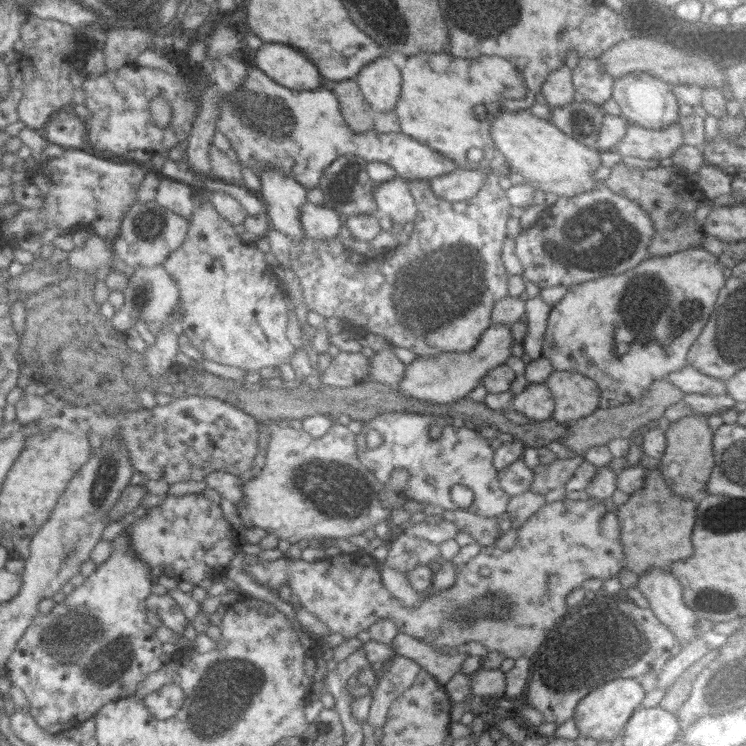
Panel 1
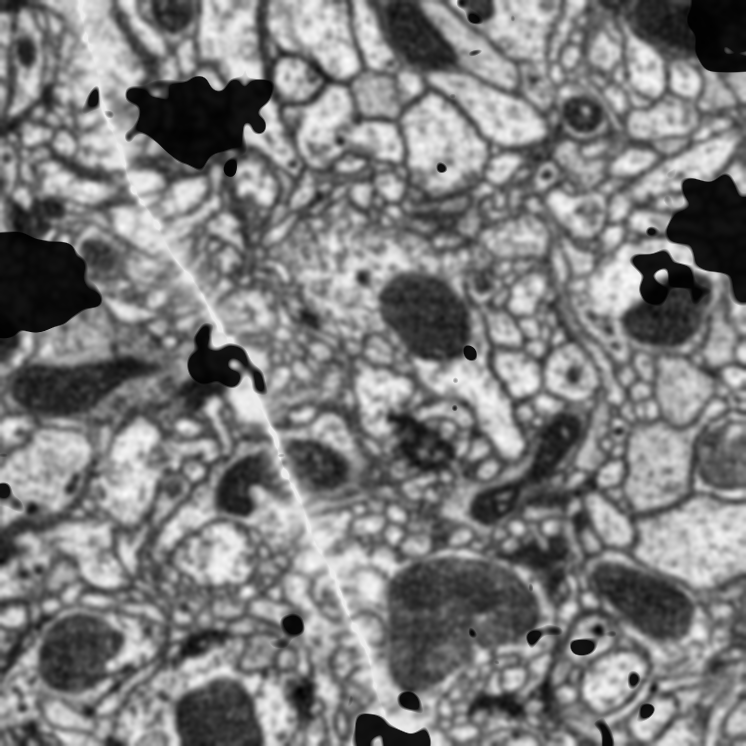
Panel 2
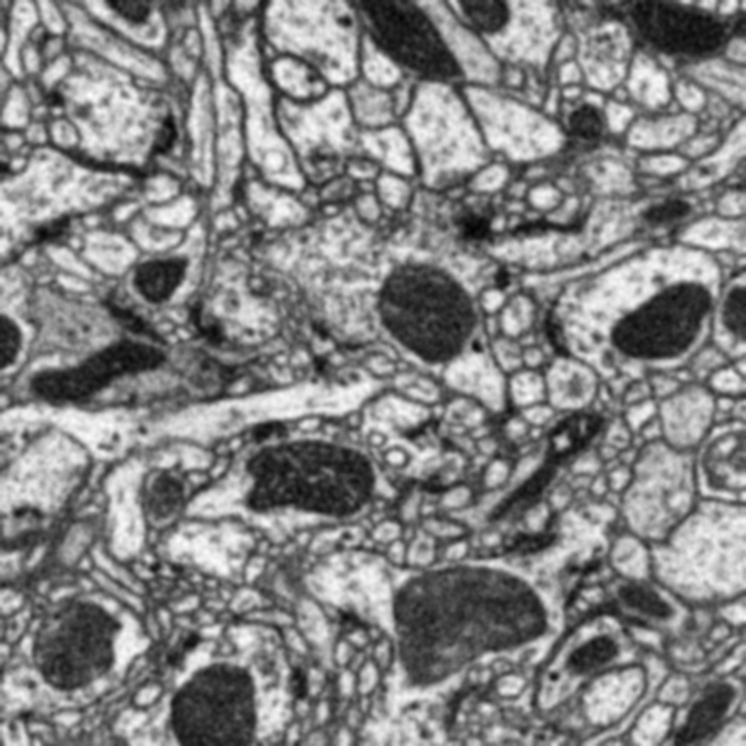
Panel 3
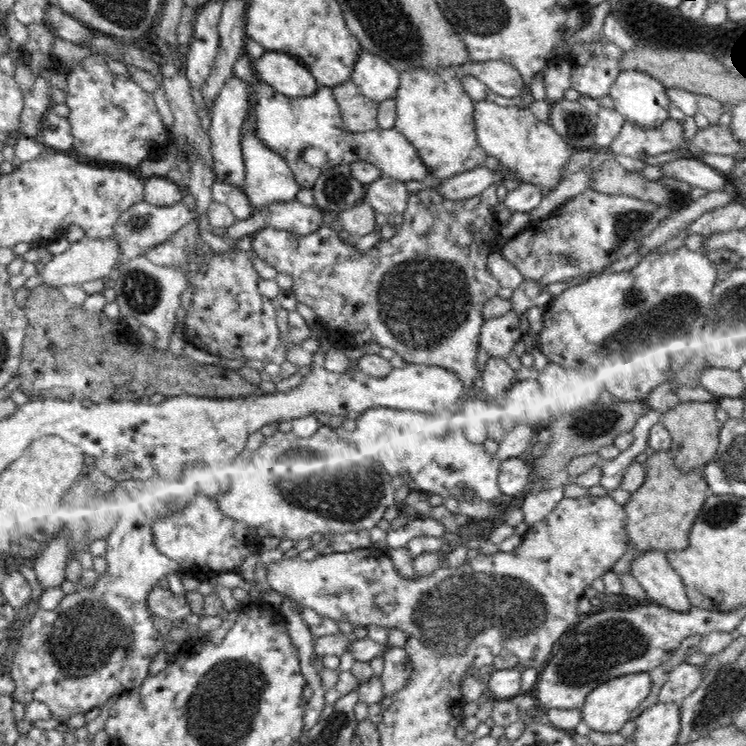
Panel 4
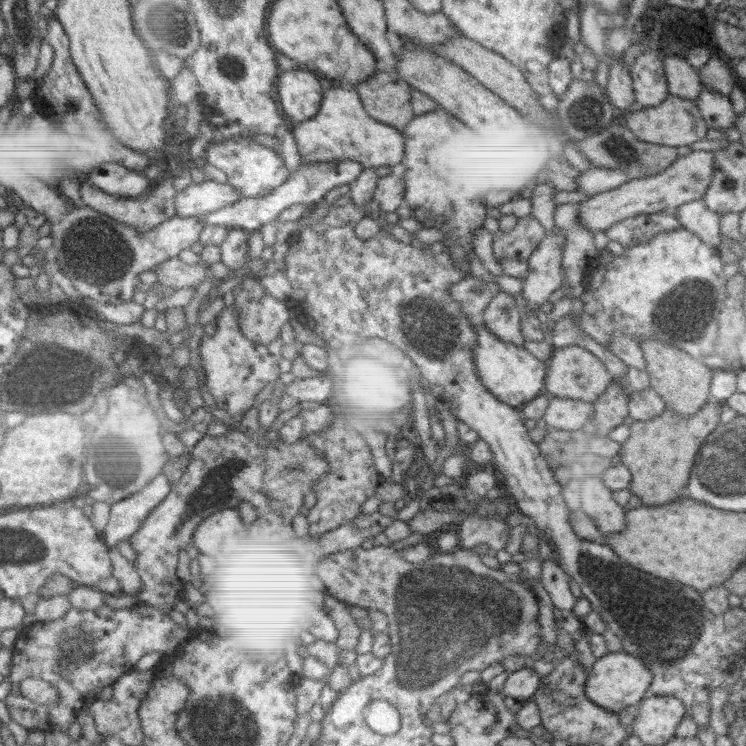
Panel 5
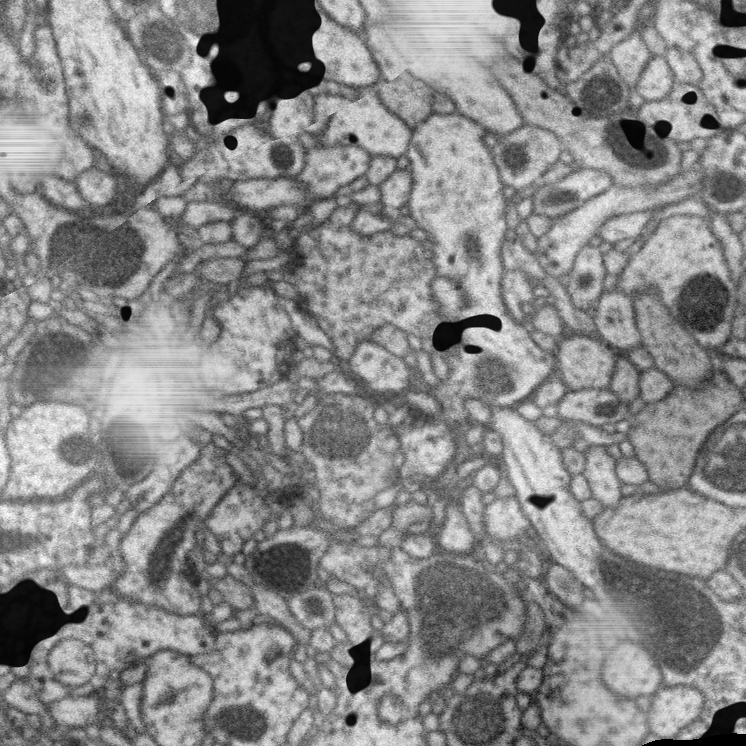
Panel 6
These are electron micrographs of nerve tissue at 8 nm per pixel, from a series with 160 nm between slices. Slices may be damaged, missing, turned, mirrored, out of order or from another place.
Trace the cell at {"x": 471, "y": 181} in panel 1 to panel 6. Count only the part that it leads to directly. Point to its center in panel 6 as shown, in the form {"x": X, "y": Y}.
{"x": 522, "y": 158}

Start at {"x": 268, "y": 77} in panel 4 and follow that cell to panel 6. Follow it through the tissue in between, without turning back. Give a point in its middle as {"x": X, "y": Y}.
{"x": 290, "y": 120}

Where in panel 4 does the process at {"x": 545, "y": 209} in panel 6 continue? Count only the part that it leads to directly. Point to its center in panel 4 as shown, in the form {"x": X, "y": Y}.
{"x": 698, "y": 175}

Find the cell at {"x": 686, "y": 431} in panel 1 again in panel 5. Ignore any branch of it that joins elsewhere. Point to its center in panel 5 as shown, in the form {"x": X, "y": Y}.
{"x": 686, "y": 385}

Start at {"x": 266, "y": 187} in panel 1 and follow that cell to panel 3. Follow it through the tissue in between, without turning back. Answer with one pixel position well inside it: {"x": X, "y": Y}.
{"x": 245, "y": 67}

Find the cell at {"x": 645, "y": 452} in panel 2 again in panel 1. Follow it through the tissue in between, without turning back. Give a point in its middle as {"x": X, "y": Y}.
{"x": 657, "y": 527}

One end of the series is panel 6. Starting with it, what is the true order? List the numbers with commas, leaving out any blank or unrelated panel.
6, 5, 2, 3, 4, 1

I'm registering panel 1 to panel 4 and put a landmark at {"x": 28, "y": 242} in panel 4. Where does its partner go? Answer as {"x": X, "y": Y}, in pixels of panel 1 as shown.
{"x": 35, "y": 240}

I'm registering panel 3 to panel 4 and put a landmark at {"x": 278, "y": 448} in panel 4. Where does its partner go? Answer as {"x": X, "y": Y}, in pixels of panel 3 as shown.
{"x": 284, "y": 444}

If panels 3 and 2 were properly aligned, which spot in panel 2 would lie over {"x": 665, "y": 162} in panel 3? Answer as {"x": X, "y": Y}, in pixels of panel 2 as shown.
{"x": 663, "y": 156}

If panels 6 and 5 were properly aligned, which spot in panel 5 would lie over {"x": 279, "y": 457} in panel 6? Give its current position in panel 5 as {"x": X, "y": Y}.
{"x": 270, "y": 463}

